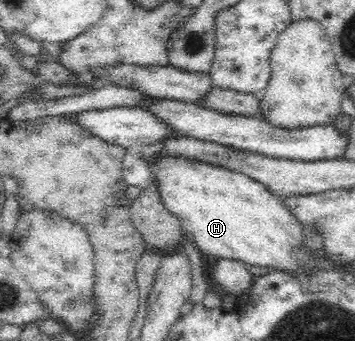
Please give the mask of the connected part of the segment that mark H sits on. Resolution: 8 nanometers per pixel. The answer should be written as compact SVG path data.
M158 156L154 160L156 166L157 190L166 210L180 219L182 228L190 234L194 244L202 254L214 254L219 258L242 261L252 266L269 266L278 272L289 274L312 274L314 270L331 267L321 256L321 251L304 251L300 243L304 237L304 228L284 207L283 202L268 188L244 174L212 166L196 160L188 160L180 156Z

